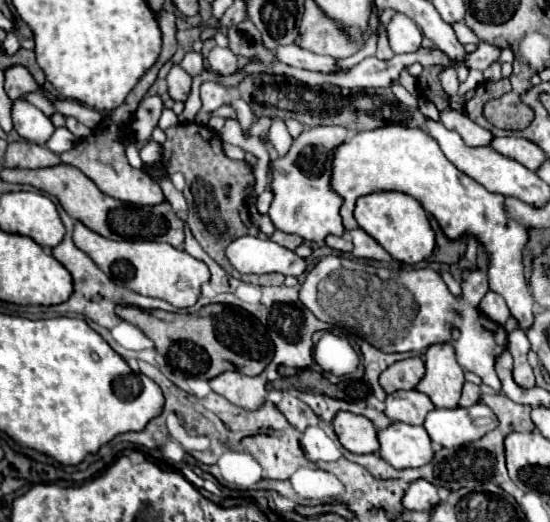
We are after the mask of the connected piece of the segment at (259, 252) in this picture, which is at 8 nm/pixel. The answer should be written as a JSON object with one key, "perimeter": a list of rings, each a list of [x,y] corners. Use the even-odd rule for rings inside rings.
{"perimeter":[[[239,237],[227,247],[227,259],[239,273],[283,273],[299,277],[305,271],[305,261],[293,251],[279,247],[271,239]]]}

